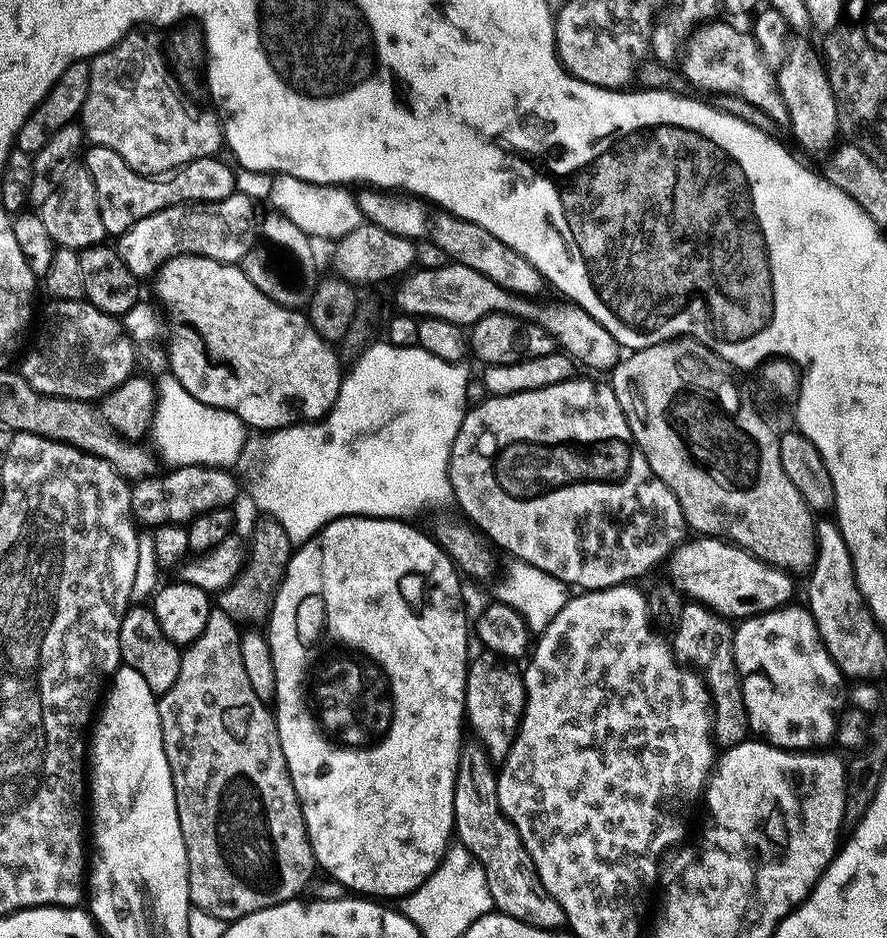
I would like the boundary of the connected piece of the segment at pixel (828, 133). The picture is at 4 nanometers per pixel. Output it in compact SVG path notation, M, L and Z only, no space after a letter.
M804 40L798 41L797 44L795 41L789 47L784 64L775 73L775 78L776 87L782 94L782 102L786 102L787 127L792 127L797 140L812 152L820 152L823 148L831 149L837 143L840 123L836 99L828 81L821 53L817 49L815 52Z

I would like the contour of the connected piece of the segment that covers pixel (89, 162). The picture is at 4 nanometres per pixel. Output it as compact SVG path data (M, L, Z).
M92 146L83 153L82 166L90 174L90 178L94 178L94 190L98 194L98 214L102 214L104 231L109 237L118 238L126 230L130 230L134 222L142 222L142 218L150 218L150 214L158 214L158 210L173 208L175 204L209 204L222 198L230 198L230 194L238 188L236 176L232 173L233 165L231 163L228 165L226 161L220 159L219 155L198 158L184 168L177 168L167 178L157 178L138 174L130 166L126 166L126 162L118 158L114 150L106 146Z

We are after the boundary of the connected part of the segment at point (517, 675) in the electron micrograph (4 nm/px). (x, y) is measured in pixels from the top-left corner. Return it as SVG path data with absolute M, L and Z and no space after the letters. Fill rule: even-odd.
M487 650L481 653L481 656L473 655L468 665L468 685L462 690L462 704L466 709L467 723L471 731L472 728L476 731L475 739L488 753L488 759L493 762L503 762L508 757L510 746L514 742L517 730L520 729L520 720L524 717L524 678L519 671L515 672L512 669L515 667L507 659Z

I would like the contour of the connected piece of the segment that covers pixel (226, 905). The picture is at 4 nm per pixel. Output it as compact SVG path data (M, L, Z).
M218 606L206 618L206 630L198 634L193 644L187 645L180 653L178 678L174 678L174 686L162 693L158 700L158 718L162 722L162 742L166 750L166 762L170 766L170 774L174 782L174 802L178 810L178 826L182 826L182 842L186 842L186 862L188 863L188 899L191 907L206 910L206 914L214 914L214 918L222 918L226 922L241 920L243 916L254 914L258 910L266 910L270 906L285 904L288 900L297 899L304 887L314 880L312 871L317 871L316 856L312 853L308 837L308 823L302 818L302 806L298 794L294 790L294 782L290 778L290 770L286 766L284 743L278 738L276 717L269 705L254 689L250 687L250 678L242 663L242 632L238 625Z

